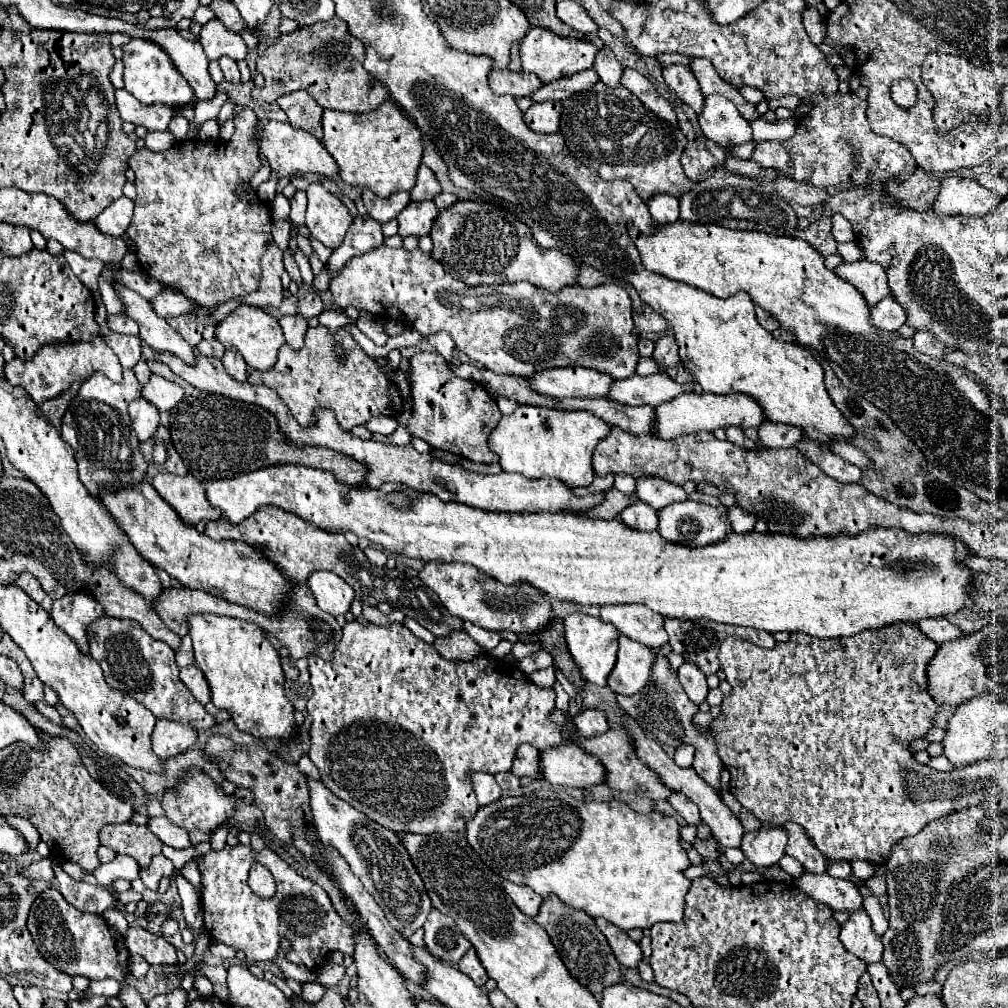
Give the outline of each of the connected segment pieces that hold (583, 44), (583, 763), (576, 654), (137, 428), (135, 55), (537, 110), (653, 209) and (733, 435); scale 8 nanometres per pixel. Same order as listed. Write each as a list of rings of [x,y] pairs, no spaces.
[[[530,28],[528,34],[524,36],[520,44],[520,60],[522,60],[522,70],[536,74],[542,84],[550,84],[554,80],[578,74],[594,64],[598,48],[586,40],[572,40],[572,38],[562,38],[554,36],[554,32],[544,30],[544,28]]]
[[[564,742],[558,748],[548,748],[542,752],[542,778],[550,784],[590,788],[606,782],[606,768],[580,744]]]
[[[574,612],[570,616],[564,618],[564,628],[566,628],[566,644],[568,650],[574,658],[574,662],[580,668],[580,674],[584,680],[598,684],[598,686],[606,686],[606,676],[610,674],[610,670],[616,664],[616,652],[618,652],[618,630],[608,624],[602,622],[600,618],[582,614],[582,612]]]
[[[144,398],[130,402],[130,424],[138,436],[138,442],[154,438],[158,430],[158,410],[152,408],[150,402]]]
[[[130,40],[126,46],[122,46],[124,50],[124,88],[134,94],[136,100],[140,100],[142,104],[170,104],[170,106],[186,106],[190,104],[190,100],[194,98],[194,92],[190,88],[190,84],[182,78],[182,74],[174,68],[172,60],[168,58],[168,54],[148,42],[148,40]]]
[[[540,102],[532,104],[524,112],[524,122],[530,126],[534,132],[540,134],[554,134],[560,128],[560,104],[558,102]]]
[[[670,194],[652,196],[652,198],[646,202],[646,206],[648,206],[648,210],[650,210],[650,216],[652,216],[658,224],[668,224],[668,222],[678,220],[680,202],[678,202],[678,198],[670,196]]]
[[[730,426],[730,428],[726,428],[726,436],[728,436],[728,440],[734,442],[736,446],[742,446],[742,448],[748,448],[748,450],[752,450],[752,448],[756,446],[750,438],[746,438],[744,430],[738,428],[738,426]]]

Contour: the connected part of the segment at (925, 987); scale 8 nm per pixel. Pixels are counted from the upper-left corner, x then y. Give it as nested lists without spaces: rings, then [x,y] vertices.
[[[935,981],[920,984],[918,987],[911,989],[920,996],[942,994],[942,985]]]

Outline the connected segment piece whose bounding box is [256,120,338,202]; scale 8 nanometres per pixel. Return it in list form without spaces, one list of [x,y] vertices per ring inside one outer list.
[[[258,120],[256,142],[258,142],[260,154],[268,160],[268,164],[272,168],[270,180],[264,182],[256,192],[266,202],[274,200],[276,182],[280,178],[290,178],[292,180],[294,176],[302,176],[302,174],[318,174],[318,176],[332,176],[332,178],[338,176],[338,166],[336,166],[334,158],[326,152],[324,144],[316,136],[306,134],[304,130],[298,130],[298,128],[290,126],[288,122],[276,122],[276,120],[264,122],[264,120]]]

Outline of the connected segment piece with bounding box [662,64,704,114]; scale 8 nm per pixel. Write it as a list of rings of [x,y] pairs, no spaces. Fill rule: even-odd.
[[[672,64],[672,66],[666,66],[662,74],[664,74],[668,88],[674,90],[680,100],[684,100],[690,108],[694,108],[696,114],[702,112],[704,96],[702,96],[702,90],[698,88],[698,82],[694,80],[694,74],[690,72],[688,66]]]

